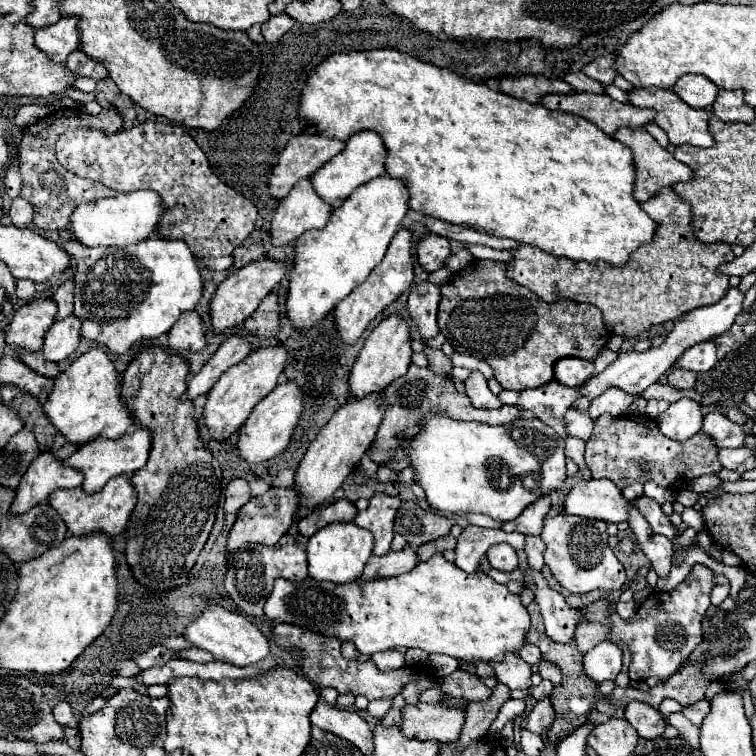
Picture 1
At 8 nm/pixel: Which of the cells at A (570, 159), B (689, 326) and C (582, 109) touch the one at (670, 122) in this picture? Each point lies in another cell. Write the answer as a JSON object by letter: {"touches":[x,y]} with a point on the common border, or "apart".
{"A":"apart","B":"apart","C":{"touches":[645,106]}}

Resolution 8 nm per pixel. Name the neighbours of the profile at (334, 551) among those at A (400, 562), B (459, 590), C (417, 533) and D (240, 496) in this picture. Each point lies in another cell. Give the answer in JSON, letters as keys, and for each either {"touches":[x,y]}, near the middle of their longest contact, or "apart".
{"A":{"touches":[365,565]},"B":{"touches":[332,581]},"C":"apart","D":"apart"}

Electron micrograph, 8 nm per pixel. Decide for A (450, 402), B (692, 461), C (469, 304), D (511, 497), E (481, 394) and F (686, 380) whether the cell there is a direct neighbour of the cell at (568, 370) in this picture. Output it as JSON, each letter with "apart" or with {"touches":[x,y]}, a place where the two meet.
{"A":"apart","B":"apart","C":{"touches":[566,357]},"D":"apart","E":"apart","F":"apart"}

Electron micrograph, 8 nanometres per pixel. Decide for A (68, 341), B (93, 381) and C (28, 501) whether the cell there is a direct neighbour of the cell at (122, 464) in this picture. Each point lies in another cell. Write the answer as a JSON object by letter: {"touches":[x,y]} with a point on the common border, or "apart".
{"A":"apart","B":{"touches":[107,437]},"C":{"touches":[77,469]}}

